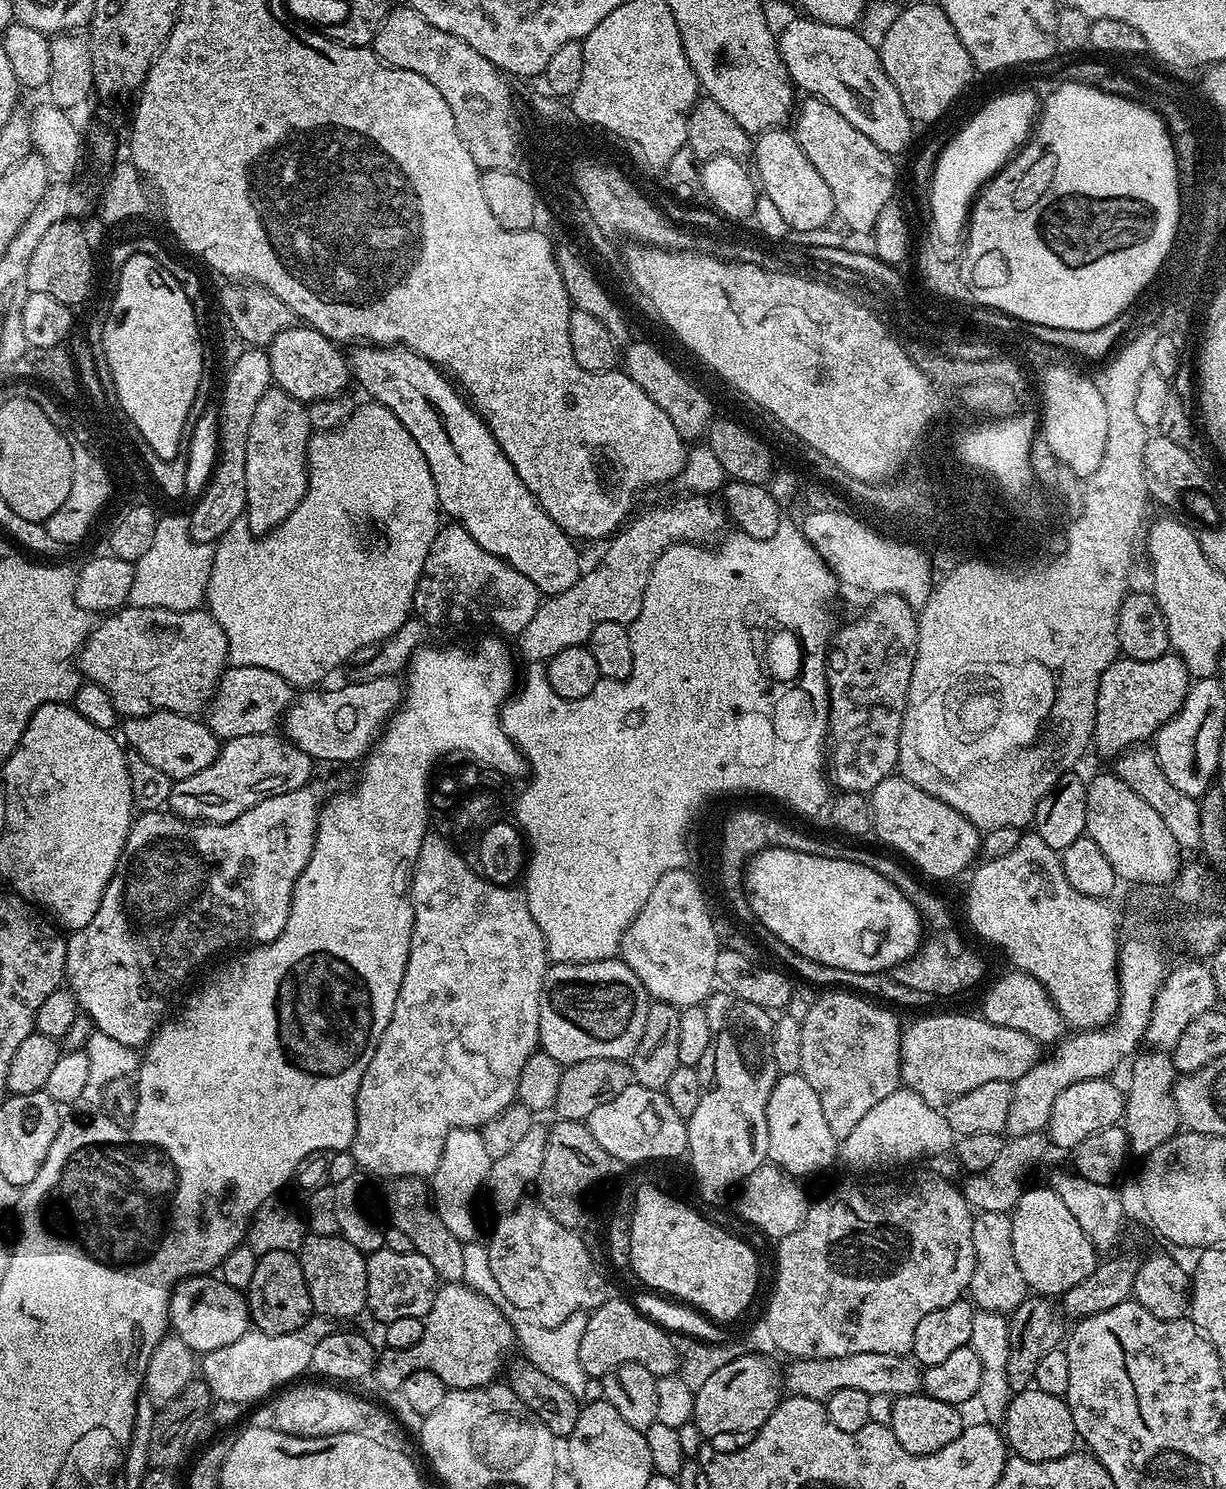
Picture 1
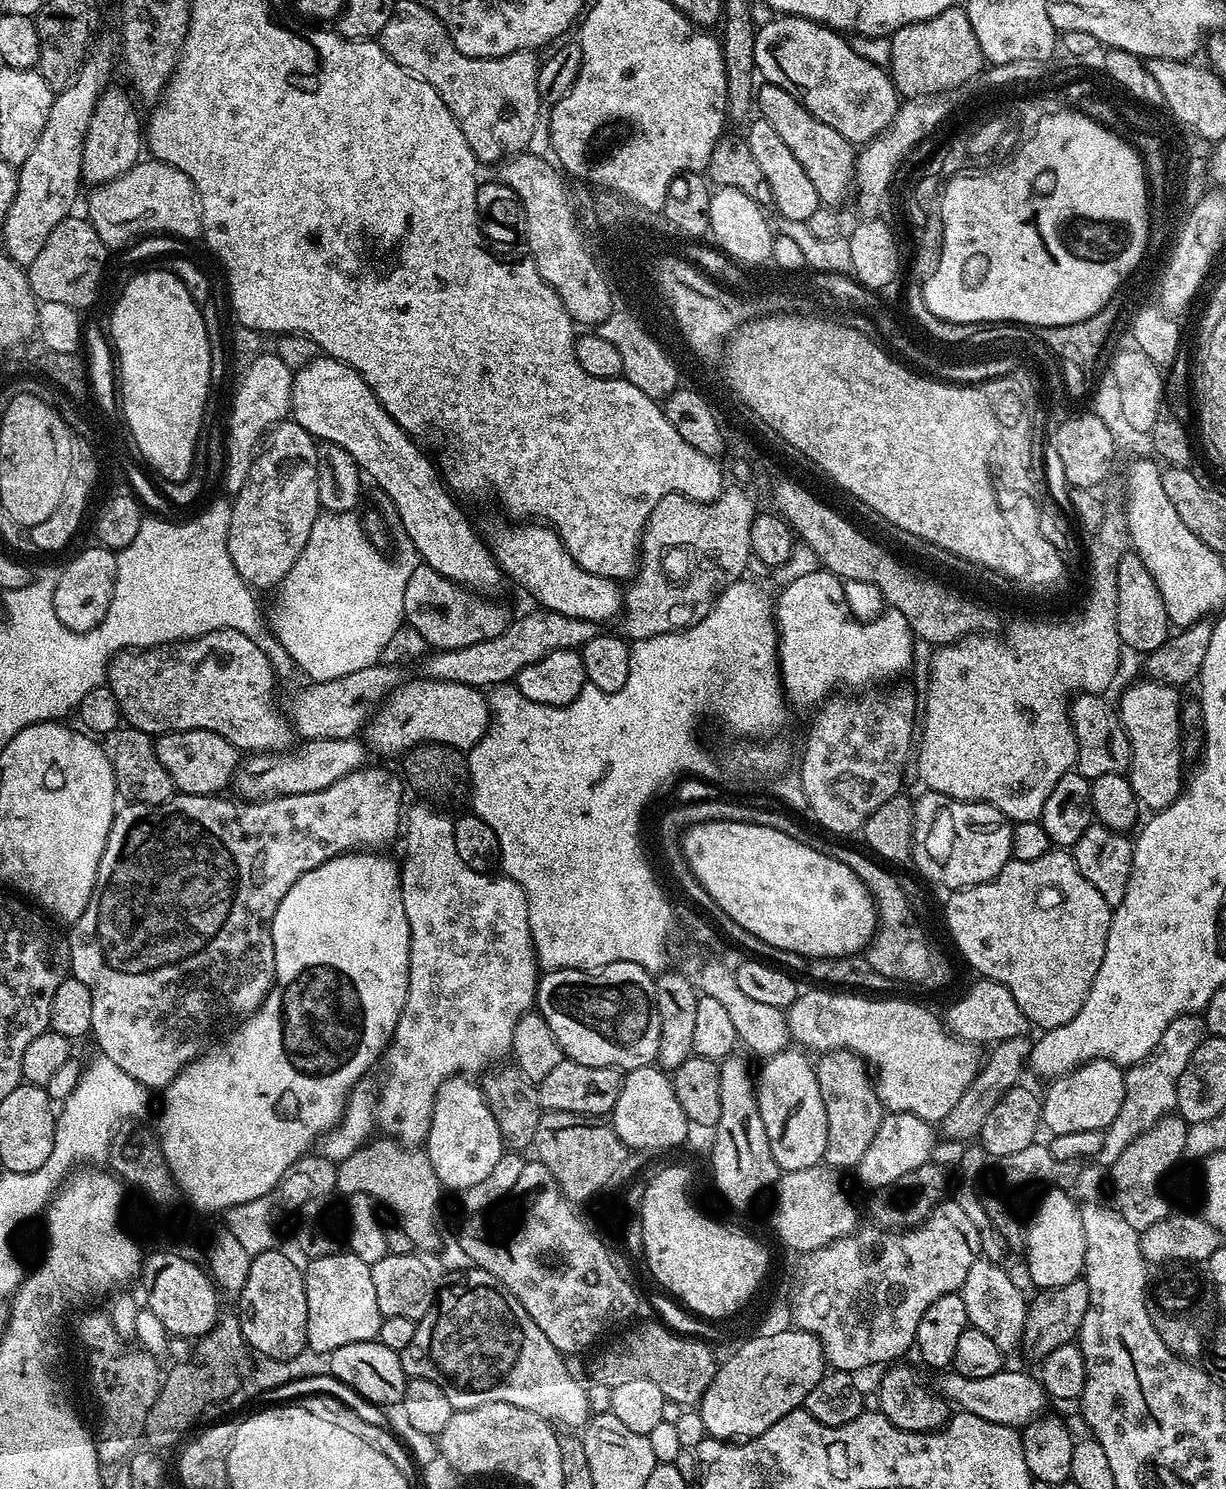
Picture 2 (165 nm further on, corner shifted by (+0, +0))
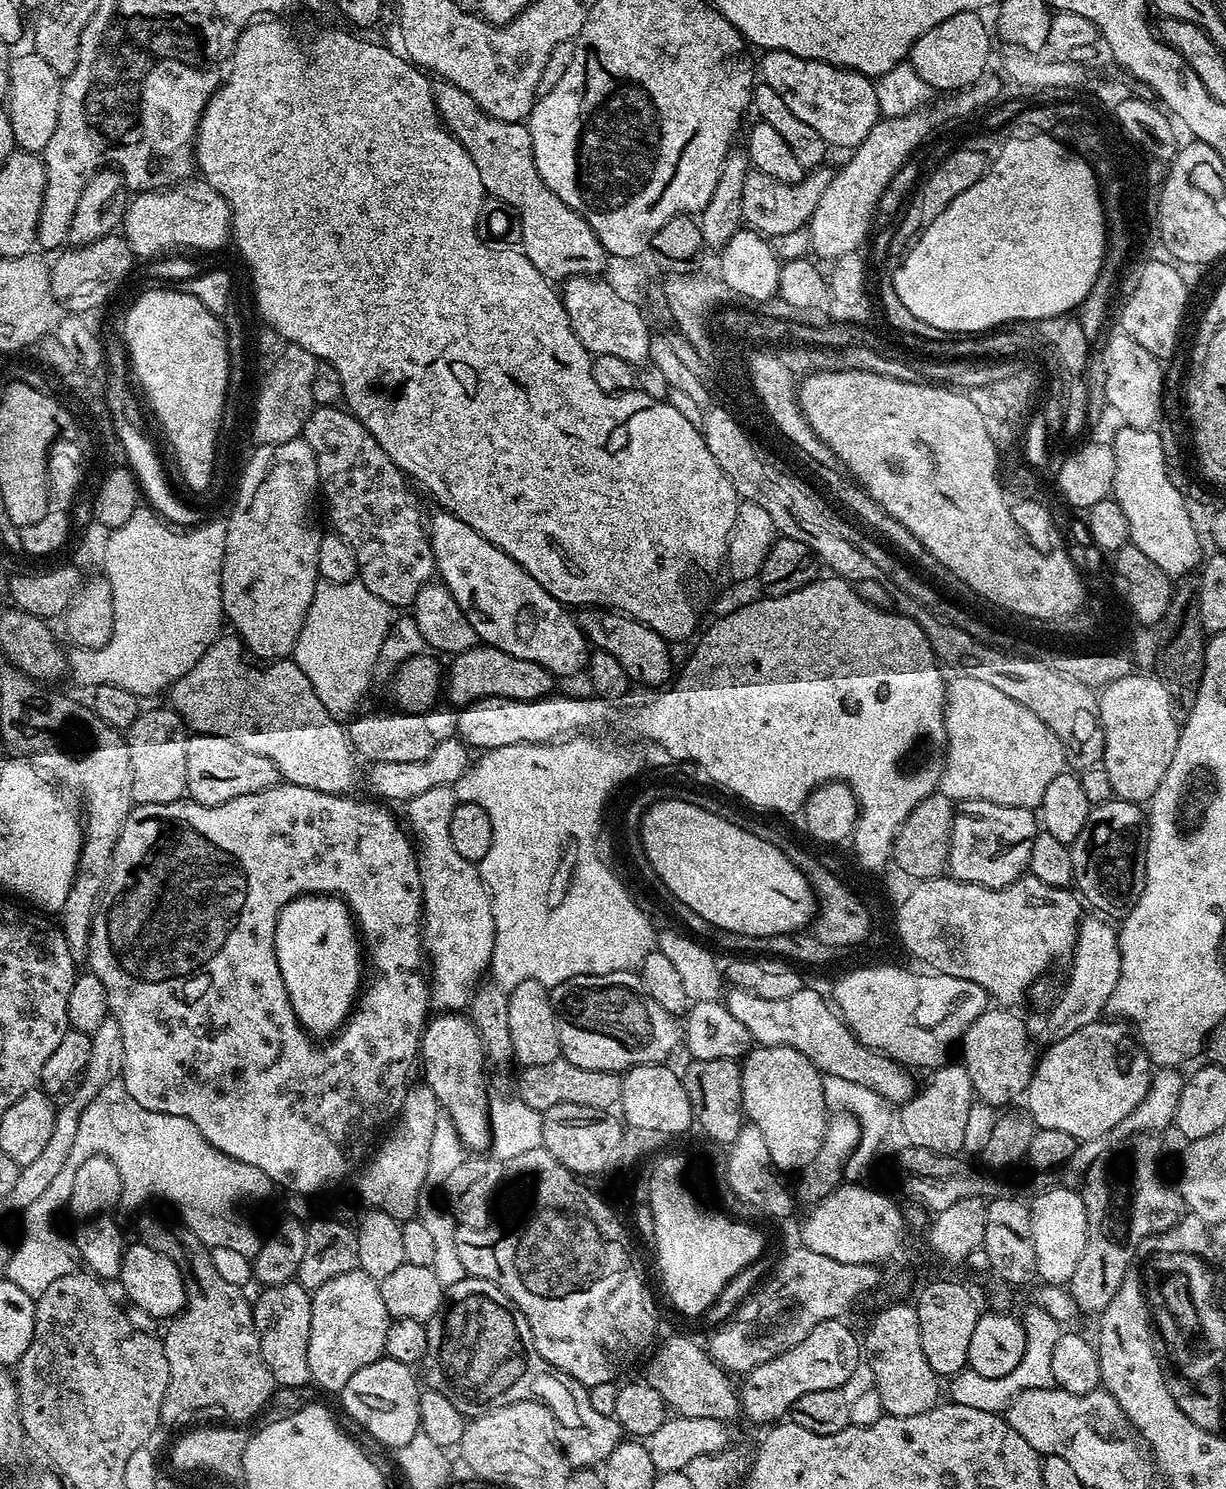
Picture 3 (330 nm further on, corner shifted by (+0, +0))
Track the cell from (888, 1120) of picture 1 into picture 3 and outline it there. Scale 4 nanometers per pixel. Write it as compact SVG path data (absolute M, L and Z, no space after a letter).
M989 1008L967 1028L960 1039L960 1058L970 1078L973 1093L981 1103L993 1108L1007 1107L1008 1102L1019 1095L1021 1097L1027 1091L1038 1059L1038 1050L1036 1052L1030 1046L1030 1036L1023 1020L1012 1012L1015 1011L1008 1008Z

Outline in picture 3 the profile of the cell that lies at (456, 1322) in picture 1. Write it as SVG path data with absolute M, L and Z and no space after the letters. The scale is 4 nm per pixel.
M467 1275L464 1280L454 1283L445 1291L442 1310L427 1321L426 1327L428 1337L422 1361L423 1383L438 1390L438 1394L446 1394L446 1398L450 1398L450 1402L454 1402L454 1406L458 1406L458 1410L466 1418L483 1416L486 1412L519 1400L538 1400L552 1412L560 1427L559 1443L568 1457L569 1465L576 1470L603 1465L610 1453L620 1445L620 1423L611 1416L598 1414L598 1410L590 1406L590 1398L581 1385L563 1374L557 1374L540 1357L534 1346L534 1334L522 1310L518 1310L511 1298L501 1288L494 1286L494 1282Z

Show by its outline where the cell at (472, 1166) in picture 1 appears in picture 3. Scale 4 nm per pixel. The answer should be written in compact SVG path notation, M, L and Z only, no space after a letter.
M464 1014L433 1015L422 1032L419 1055L422 1064L424 1060L423 1079L434 1090L447 1123L452 1125L463 1147L472 1154L487 1153L492 1142L492 1124L488 1120L490 1091L484 1085L484 1044L475 1025Z

